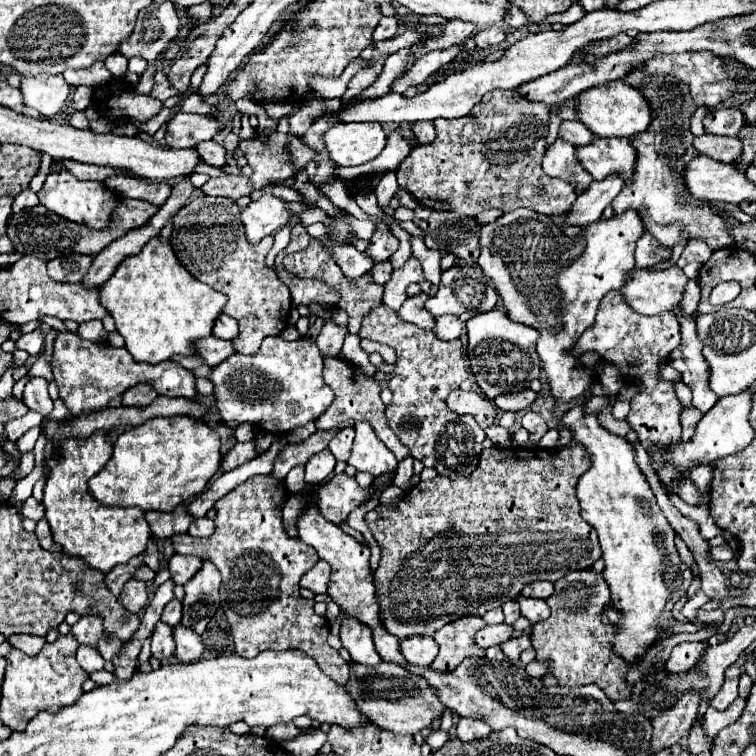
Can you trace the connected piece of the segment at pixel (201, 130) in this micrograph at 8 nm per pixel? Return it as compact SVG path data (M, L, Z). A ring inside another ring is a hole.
M178 112L168 124L166 142L170 148L190 148L202 140L212 140L224 128L226 126L212 116Z

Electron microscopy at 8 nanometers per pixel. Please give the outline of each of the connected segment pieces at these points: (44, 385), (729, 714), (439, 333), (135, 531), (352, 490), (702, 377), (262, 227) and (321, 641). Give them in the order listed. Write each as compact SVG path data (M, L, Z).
M30 378L22 400L30 410L40 412L42 416L48 416L52 412L52 398L48 396L48 382L44 378Z
M738 698L738 700L734 700L732 706L726 708L724 712L718 712L718 710L714 710L714 708L708 708L706 714L702 716L702 728L706 730L706 734L708 734L710 738L714 738L722 728L726 728L726 726L730 726L730 724L736 722L736 718L742 714L744 706L746 706L746 700L740 700L740 698Z
M438 316L436 318L436 326L434 326L436 338L454 340L460 336L460 332L462 332L462 322L458 316Z
M94 434L90 442L66 442L66 446L62 446L62 462L46 476L42 500L54 542L58 542L66 554L82 558L104 574L116 564L126 564L130 558L142 554L150 540L150 528L140 508L104 506L88 492L90 476L102 470L112 456L112 448L110 434Z
M336 474L318 490L318 510L322 510L322 516L326 516L328 522L340 526L348 520L348 514L368 498L368 494L370 490L360 488L352 476Z
M678 304L678 310L672 310L674 316L680 322L680 334L682 342L680 346L670 354L670 366L682 372L684 384L694 394L694 406L706 414L716 402L718 396L710 390L708 378L710 378L710 366L706 366L706 358L702 356L702 340L696 332L696 314L686 316L682 304Z
M266 194L260 200L250 202L240 212L240 218L244 222L248 242L258 244L264 236L276 234L278 228L286 226L290 222L292 214L284 210L284 200Z
M252 476L214 504L216 530L212 536L192 538L188 534L174 534L172 544L178 554L192 554L192 556L196 554L198 558L208 558L220 570L222 574L220 600L222 600L226 620L230 624L234 650L238 652L238 656L254 658L264 650L298 648L310 658L314 658L326 676L330 676L338 684L346 684L350 666L340 658L338 650L328 646L328 634L330 634L328 620L314 612L314 600L304 600L300 596L298 582L318 562L318 554L314 548L306 546L306 542L302 542L300 538L290 538L286 534L282 524L282 508L286 504L286 498L288 498L288 490L284 482L278 482L272 476Z

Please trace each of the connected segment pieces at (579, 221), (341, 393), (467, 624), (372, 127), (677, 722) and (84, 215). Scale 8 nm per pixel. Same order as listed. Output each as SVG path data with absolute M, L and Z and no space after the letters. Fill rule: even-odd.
M610 174L610 178L594 180L590 188L578 196L578 200L572 204L572 210L566 214L564 224L576 224L576 226L588 226L592 222L598 222L602 218L602 210L612 204L616 194L622 190L624 182L618 178L618 174Z
M324 358L324 380L326 384L334 390L336 398L332 402L332 406L316 420L316 428L318 430L330 430L334 426L338 426L344 418L354 418L354 420L368 420L374 426L376 436L394 452L396 460L402 462L404 458L410 456L410 450L406 450L406 446L402 446L402 442L398 442L396 434L390 430L386 416L384 416L384 402L380 400L380 384L374 378L366 378L356 366L338 360L338 358Z
M466 616L442 626L434 634L440 654L432 662L432 668L438 672L450 672L468 656L484 656L484 650L474 644L474 634L484 626L486 622L482 622L480 616Z
M336 124L326 130L324 144L336 166L360 166L384 150L386 134L380 124Z
M690 692L672 710L652 718L652 728L654 728L652 748L654 748L654 752L658 752L660 748L670 748L676 742L680 742L684 732L688 732L692 728L698 704L700 704L698 694Z
M70 172L48 174L42 190L38 192L38 198L40 198L40 204L52 210L54 214L78 224L86 224L90 228L104 228L110 222L110 214L118 204L116 194L108 190L102 182L82 182L82 180L76 180Z

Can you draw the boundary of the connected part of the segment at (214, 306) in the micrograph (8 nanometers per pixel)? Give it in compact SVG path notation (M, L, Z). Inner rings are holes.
M154 236L152 240L146 242L146 246L138 254L126 256L120 262L112 278L100 288L100 300L114 318L116 332L126 340L126 350L134 356L136 362L148 364L160 364L176 354L196 356L192 340L212 334L214 322L226 304L226 296L222 292L212 290L210 286L198 282L194 276L188 274L188 270L178 262L170 242L160 240L160 236Z

